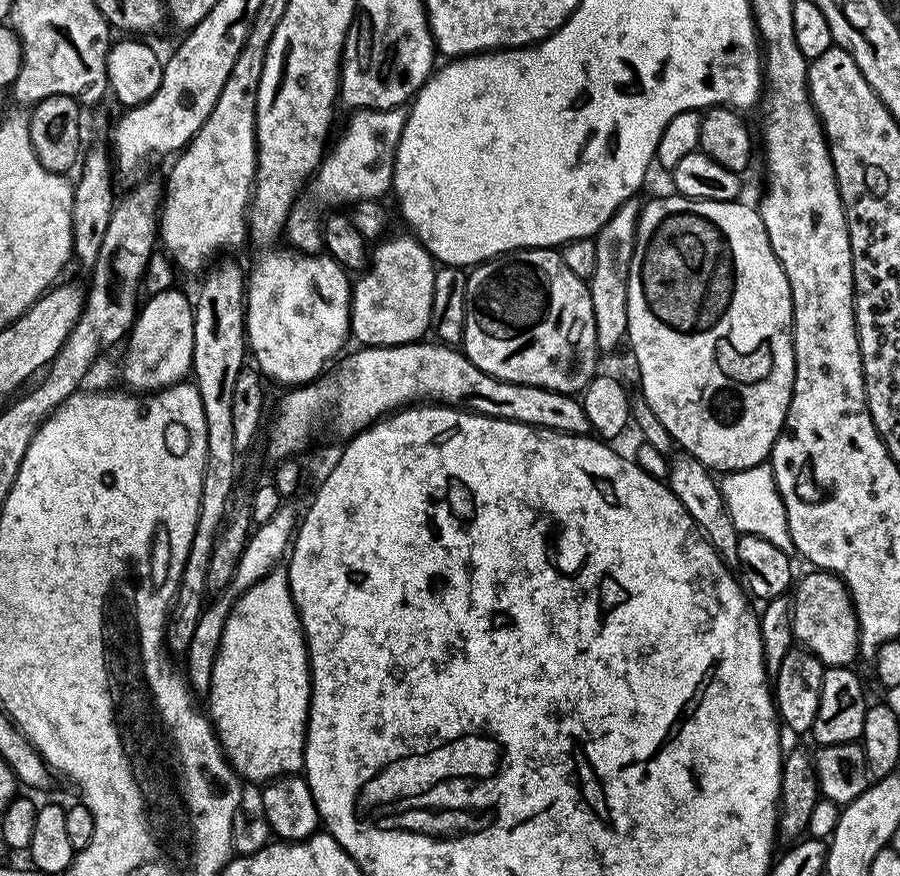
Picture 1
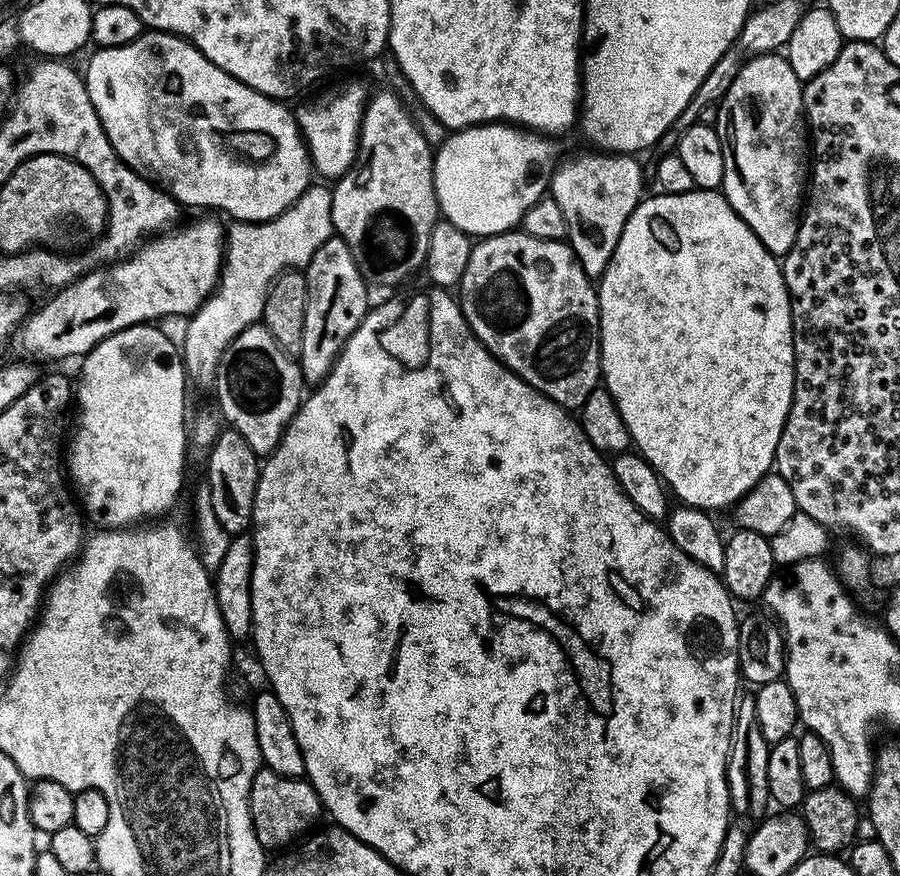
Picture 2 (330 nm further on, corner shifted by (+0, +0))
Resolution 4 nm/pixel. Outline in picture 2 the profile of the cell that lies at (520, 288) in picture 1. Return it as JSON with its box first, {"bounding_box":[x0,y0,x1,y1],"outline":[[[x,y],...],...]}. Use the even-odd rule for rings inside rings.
{"bounding_box":[458,230,601,410],"outline":[[[522,230],[500,232],[496,236],[485,236],[479,242],[473,243],[470,262],[466,262],[466,274],[462,274],[458,285],[458,303],[466,322],[472,327],[473,334],[481,340],[516,376],[521,376],[527,384],[534,386],[543,396],[548,396],[556,404],[561,404],[569,410],[579,410],[586,398],[601,383],[600,375],[600,301],[593,281],[583,272],[574,249],[564,240],[543,240],[527,236]]]}

